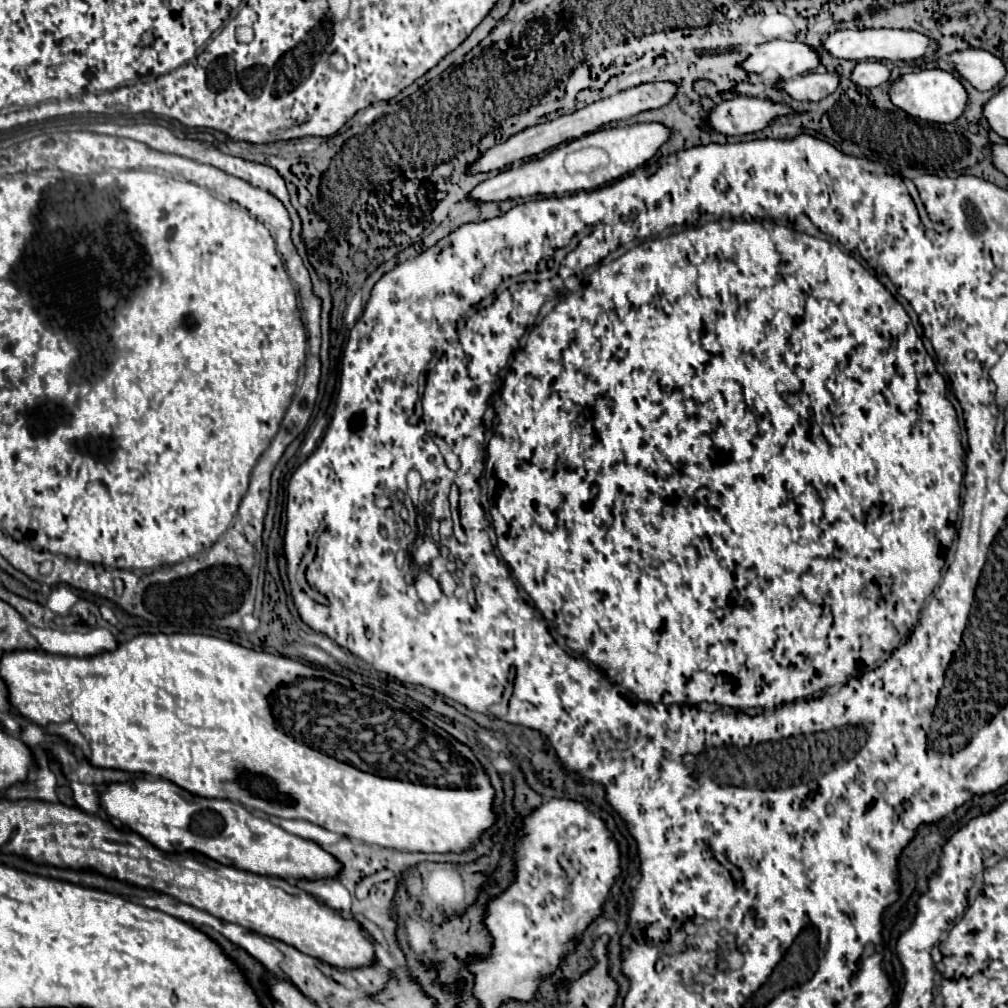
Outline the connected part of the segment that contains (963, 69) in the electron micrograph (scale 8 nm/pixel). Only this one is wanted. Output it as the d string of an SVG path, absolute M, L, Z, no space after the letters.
M969 48L963 52L953 52L949 58L961 76L969 80L977 90L997 88L1007 74L1005 64L987 50Z

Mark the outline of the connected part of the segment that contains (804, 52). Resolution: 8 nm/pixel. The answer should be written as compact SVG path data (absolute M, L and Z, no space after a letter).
M773 40L759 46L743 62L743 68L755 74L761 74L767 68L773 68L783 80L789 80L815 70L819 64L821 64L821 56L813 46L803 42Z

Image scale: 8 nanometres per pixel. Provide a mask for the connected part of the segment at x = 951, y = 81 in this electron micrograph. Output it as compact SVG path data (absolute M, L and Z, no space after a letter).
M921 70L915 74L905 74L891 86L891 102L903 108L909 116L921 118L927 122L955 122L967 110L967 90L963 88L961 80L945 70Z

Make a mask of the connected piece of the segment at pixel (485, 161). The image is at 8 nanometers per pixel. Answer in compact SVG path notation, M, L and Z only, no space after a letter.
M647 82L647 84L639 84L639 86L633 86L633 88L627 88L627 90L621 90L617 92L615 96L609 96L609 98L603 98L599 102L593 102L589 106L585 106L583 110L577 110L573 114L567 114L567 116L561 116L553 122L545 122L545 124L537 124L533 128L527 128L515 136L511 136L509 140L489 148L485 154L481 154L475 162L471 162L467 166L467 174L469 176L475 176L475 174L487 174L487 172L497 172L497 170L503 170L507 166L511 166L513 162L523 162L523 160L529 160L549 148L555 148L567 140L575 140L575 138L581 138L583 134L591 134L611 122L617 122L617 120L627 120L627 118L633 118L637 116L639 112L645 112L645 110L655 110L655 108L663 108L665 104L669 104L679 92L679 84L677 82Z

